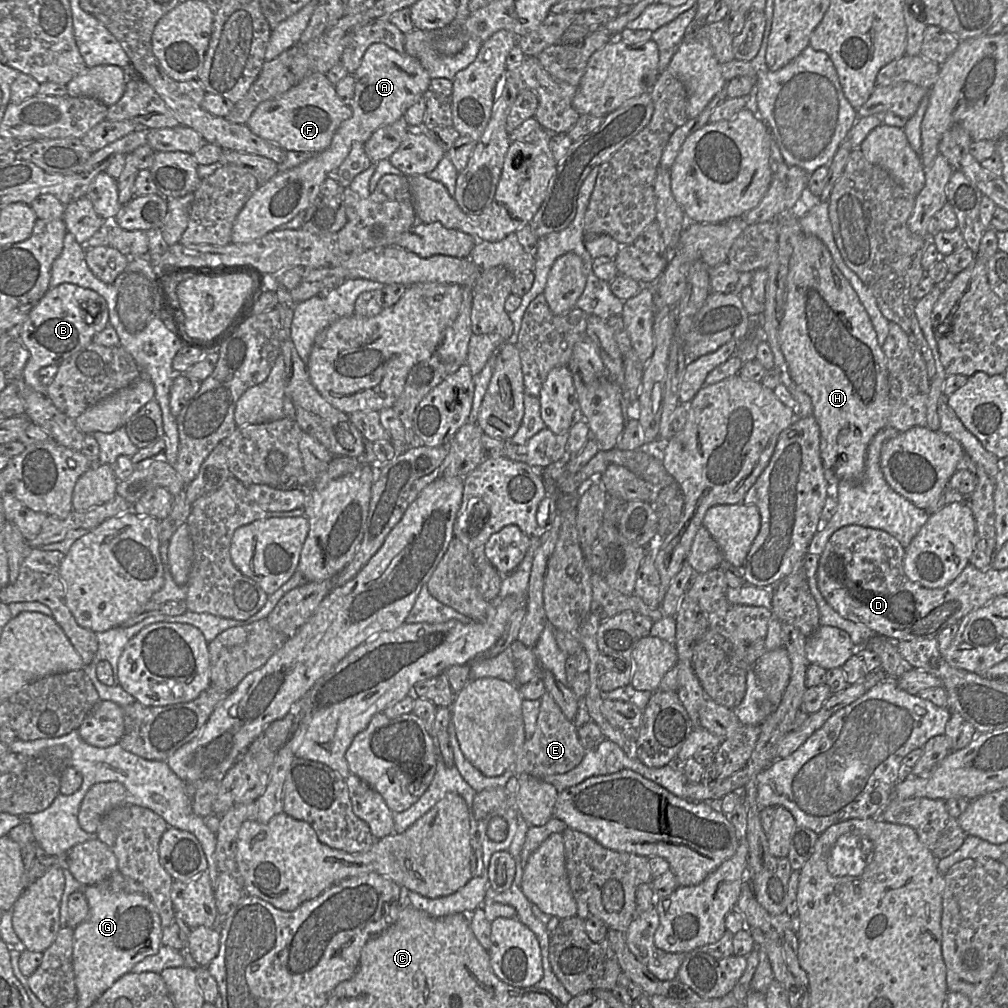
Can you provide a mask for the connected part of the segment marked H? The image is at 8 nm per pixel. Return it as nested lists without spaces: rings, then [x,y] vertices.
[[[802,234],[795,245],[788,264],[786,280],[786,300],[782,319],[779,322],[779,345],[789,369],[792,380],[800,390],[806,393],[813,406],[813,417],[816,419],[820,430],[820,456],[822,459],[825,479],[829,482],[839,480],[852,480],[861,477],[864,467],[866,451],[872,438],[887,426],[889,416],[889,382],[886,358],[877,341],[877,335],[871,319],[862,305],[857,293],[850,282],[835,265],[826,245],[816,236]]]

